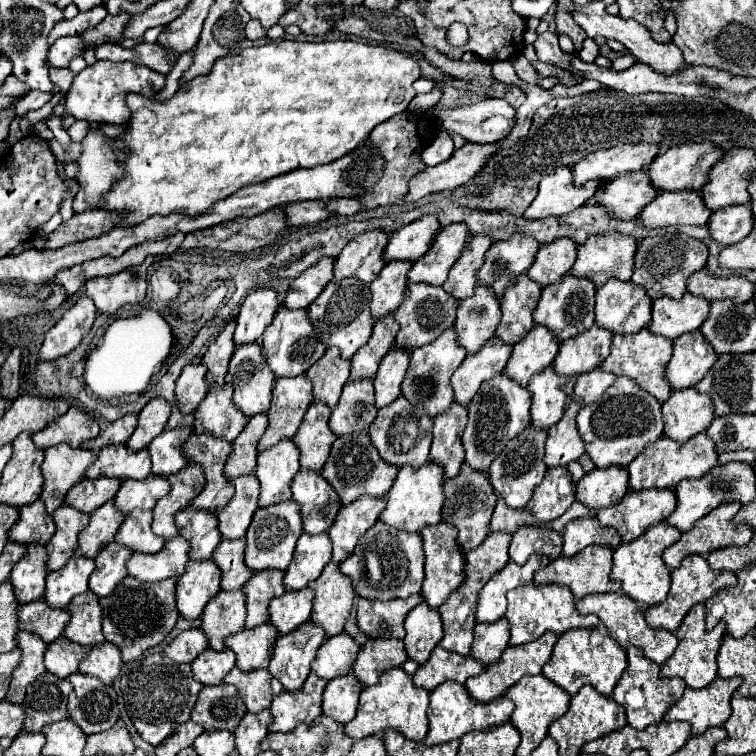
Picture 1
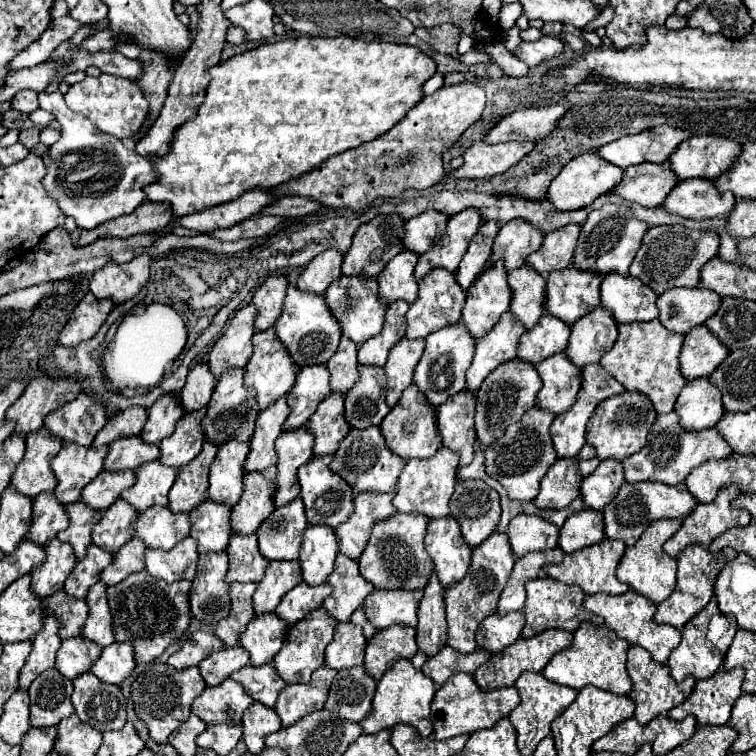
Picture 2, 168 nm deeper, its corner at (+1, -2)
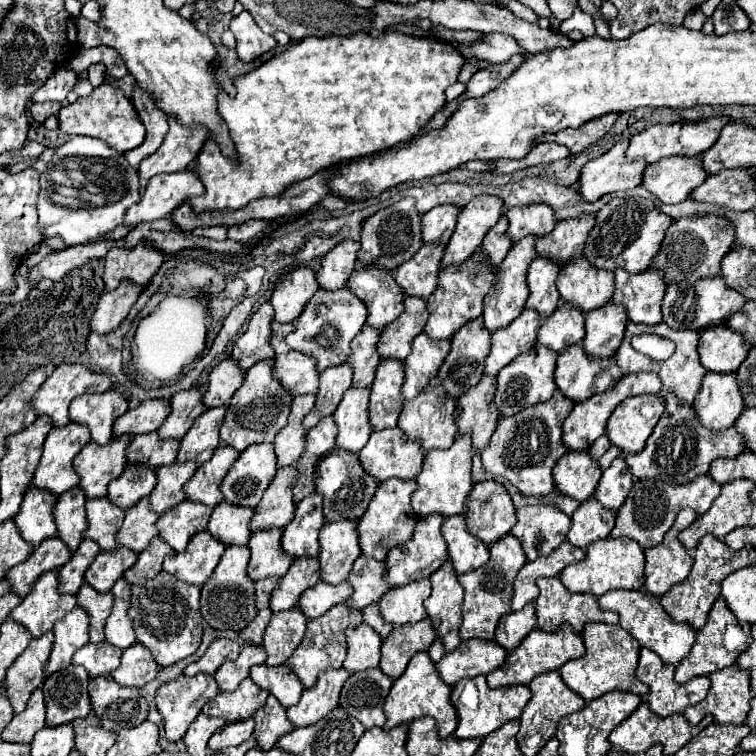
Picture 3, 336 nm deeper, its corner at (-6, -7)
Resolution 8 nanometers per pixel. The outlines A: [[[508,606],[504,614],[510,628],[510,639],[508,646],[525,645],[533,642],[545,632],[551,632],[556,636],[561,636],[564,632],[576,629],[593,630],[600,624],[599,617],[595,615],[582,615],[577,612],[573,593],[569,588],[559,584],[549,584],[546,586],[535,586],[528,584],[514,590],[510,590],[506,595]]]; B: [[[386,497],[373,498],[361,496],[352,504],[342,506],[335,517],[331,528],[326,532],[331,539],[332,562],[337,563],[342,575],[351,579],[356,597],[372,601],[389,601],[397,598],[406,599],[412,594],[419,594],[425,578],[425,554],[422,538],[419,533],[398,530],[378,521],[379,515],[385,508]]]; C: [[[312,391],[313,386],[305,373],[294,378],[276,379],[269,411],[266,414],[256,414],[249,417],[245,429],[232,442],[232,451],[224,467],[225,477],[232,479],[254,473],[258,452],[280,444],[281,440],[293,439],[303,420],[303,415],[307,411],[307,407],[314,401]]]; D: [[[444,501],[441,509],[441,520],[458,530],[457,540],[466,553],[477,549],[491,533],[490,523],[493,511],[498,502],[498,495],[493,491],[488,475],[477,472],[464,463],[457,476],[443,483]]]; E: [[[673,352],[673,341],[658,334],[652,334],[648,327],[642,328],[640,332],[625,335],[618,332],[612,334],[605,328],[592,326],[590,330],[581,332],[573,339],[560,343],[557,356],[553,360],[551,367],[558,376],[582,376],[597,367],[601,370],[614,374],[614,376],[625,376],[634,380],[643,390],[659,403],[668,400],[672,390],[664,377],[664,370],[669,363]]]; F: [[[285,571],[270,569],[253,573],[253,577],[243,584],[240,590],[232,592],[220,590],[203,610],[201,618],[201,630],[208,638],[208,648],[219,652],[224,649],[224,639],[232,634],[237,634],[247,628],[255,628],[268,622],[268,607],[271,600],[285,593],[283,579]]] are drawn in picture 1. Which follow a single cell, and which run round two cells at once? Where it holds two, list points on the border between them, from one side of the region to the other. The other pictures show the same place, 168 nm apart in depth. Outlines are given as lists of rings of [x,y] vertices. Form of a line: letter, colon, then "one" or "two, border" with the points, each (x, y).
A: one
B: two, border (378, 521), (357, 541), (352, 551), (337, 564)
C: two, border (266, 414), (267, 425), (256, 443), (258, 451)
D: one
E: two, border (614, 335), (611, 339), (609, 352), (600, 366)
F: two, border (240, 589), (244, 596), (245, 627)

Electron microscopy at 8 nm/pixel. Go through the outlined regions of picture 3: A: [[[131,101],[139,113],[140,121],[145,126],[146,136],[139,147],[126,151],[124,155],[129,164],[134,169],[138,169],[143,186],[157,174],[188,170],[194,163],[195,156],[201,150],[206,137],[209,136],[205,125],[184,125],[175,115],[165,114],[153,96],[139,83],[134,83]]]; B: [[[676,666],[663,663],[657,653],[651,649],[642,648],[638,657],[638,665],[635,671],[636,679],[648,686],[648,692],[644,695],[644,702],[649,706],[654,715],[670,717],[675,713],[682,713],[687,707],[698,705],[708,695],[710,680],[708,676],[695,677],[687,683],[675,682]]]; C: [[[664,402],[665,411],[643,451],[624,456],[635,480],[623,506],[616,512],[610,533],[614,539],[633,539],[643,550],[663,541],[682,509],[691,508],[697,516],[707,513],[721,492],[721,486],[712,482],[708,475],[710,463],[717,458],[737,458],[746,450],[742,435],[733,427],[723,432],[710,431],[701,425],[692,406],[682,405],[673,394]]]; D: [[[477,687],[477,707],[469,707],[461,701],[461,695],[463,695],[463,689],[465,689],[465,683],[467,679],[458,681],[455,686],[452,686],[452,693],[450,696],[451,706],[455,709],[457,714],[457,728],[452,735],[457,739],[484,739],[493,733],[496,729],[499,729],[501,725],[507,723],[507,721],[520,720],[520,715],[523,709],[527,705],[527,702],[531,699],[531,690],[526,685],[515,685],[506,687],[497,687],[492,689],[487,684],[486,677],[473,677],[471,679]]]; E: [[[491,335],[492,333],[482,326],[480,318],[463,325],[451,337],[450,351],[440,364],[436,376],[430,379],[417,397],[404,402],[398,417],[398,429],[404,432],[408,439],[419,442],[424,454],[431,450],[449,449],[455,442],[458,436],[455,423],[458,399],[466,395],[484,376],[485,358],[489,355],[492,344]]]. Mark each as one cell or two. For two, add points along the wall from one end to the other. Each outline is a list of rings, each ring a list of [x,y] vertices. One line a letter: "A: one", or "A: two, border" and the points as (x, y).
A: two, border (168, 114), (167, 132), (163, 141), (151, 154), (147, 155), (140, 162), (138, 168)
B: one
C: two, border (707, 474), (696, 476), (683, 484), (669, 484), (655, 478), (635, 479)
D: one
E: two, border (436, 375), (443, 389), (452, 398), (457, 400)

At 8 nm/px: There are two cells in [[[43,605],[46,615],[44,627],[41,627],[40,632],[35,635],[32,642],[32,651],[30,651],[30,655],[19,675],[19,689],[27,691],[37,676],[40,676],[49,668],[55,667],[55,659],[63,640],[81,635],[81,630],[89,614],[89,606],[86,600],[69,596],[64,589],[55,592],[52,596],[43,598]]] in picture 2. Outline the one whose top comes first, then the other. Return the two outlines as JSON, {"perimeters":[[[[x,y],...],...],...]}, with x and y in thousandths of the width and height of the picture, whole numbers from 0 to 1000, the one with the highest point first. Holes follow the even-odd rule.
{"perimeters":[[[[83,779],[69,788],[57,791],[57,800],[62,816],[81,820],[78,841],[83,847],[107,840],[107,833],[118,812],[118,802],[112,792],[91,788]]],[[[60,816],[58,829],[46,840],[42,861],[25,893],[25,911],[38,913],[42,901],[65,884],[73,882],[77,858],[83,844],[78,841],[81,820],[73,816]]]]}

